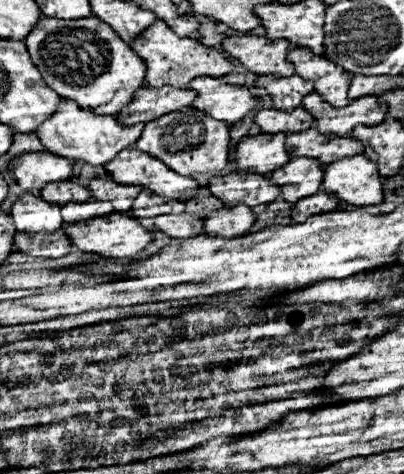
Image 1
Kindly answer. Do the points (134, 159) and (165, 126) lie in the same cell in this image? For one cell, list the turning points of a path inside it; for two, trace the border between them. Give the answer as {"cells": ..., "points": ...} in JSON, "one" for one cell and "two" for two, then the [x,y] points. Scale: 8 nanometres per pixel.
{"cells":"two","points":[[135,147],[158,158],[162,163],[166,164],[166,167],[171,168],[178,175],[194,177]]}

